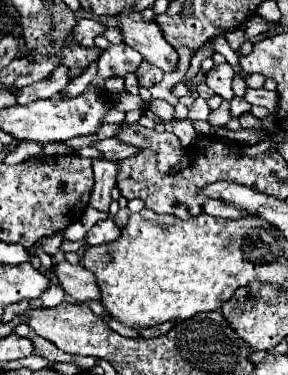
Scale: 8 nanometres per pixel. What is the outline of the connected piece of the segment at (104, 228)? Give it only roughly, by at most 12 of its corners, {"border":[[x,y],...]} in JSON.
{"border":[[112,218],[96,222],[84,236],[88,246],[108,244],[120,236]]}

